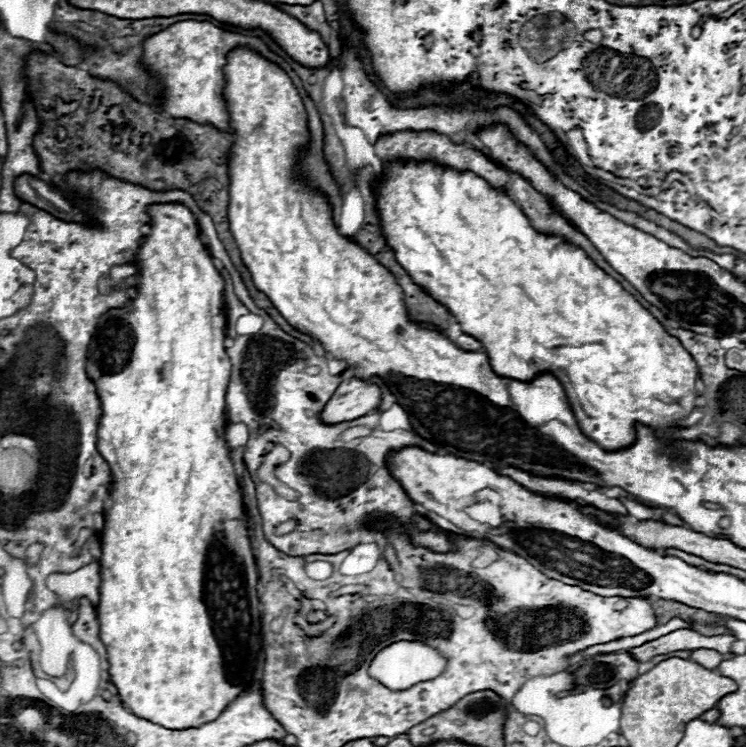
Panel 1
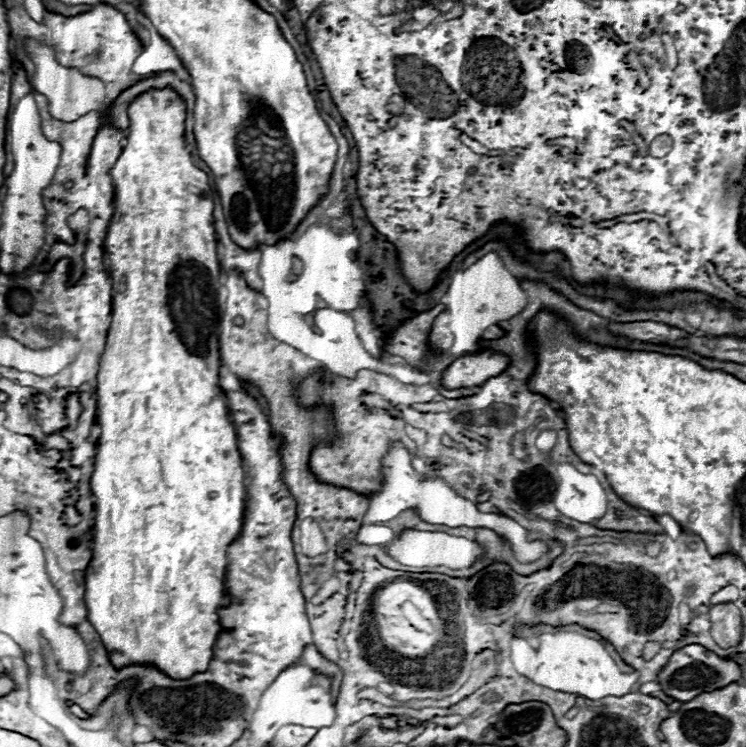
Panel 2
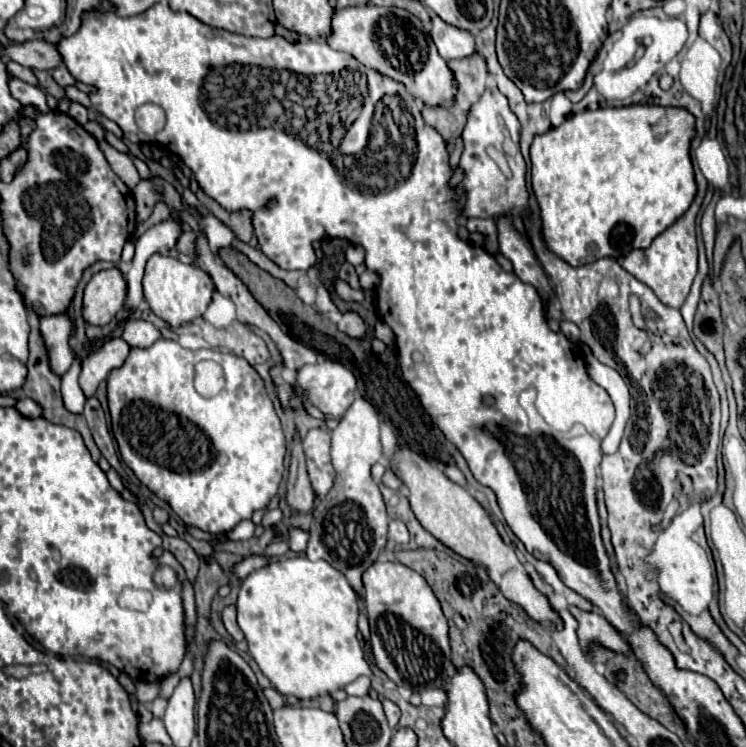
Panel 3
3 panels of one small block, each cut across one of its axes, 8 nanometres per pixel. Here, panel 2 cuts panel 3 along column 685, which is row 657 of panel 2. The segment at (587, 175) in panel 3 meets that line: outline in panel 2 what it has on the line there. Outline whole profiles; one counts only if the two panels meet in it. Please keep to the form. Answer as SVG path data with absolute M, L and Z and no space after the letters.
M150 90L140 96L128 110L130 128L128 142L122 148L116 164L110 170L114 182L114 216L108 226L108 234L104 240L104 252L112 262L110 282L112 282L112 322L106 336L104 352L98 362L96 374L96 414L100 424L100 438L96 446L96 466L90 480L90 492L94 494L94 560L90 560L90 568L86 568L86 606L88 620L100 634L102 644L106 644L110 662L114 668L126 668L126 664L148 664L156 666L166 676L174 676L174 680L182 680L182 676L194 676L206 672L212 660L212 646L216 636L220 634L220 618L218 608L230 604L224 594L224 578L226 568L230 566L228 548L242 534L244 520L244 468L238 452L238 438L228 420L228 408L224 400L224 392L220 388L220 306L218 306L218 276L220 264L216 256L216 234L214 234L214 192L210 186L210 178L206 172L192 164L190 152L184 144L184 118L186 106L180 96L166 90Z

